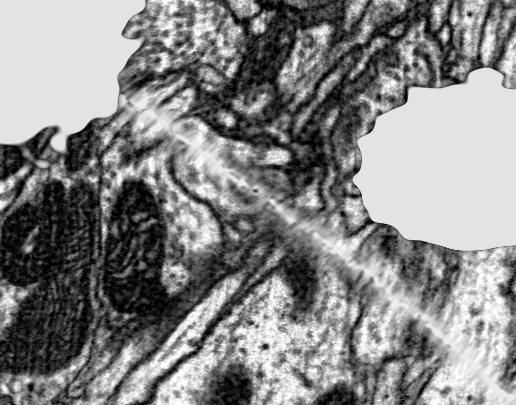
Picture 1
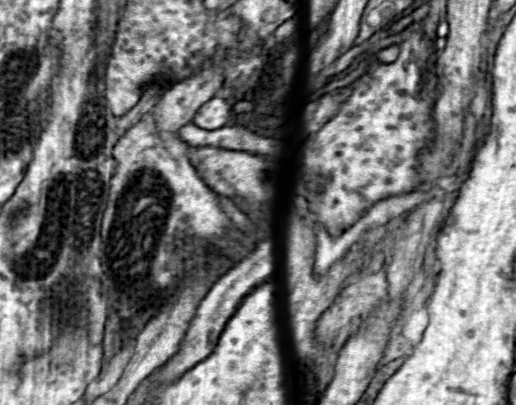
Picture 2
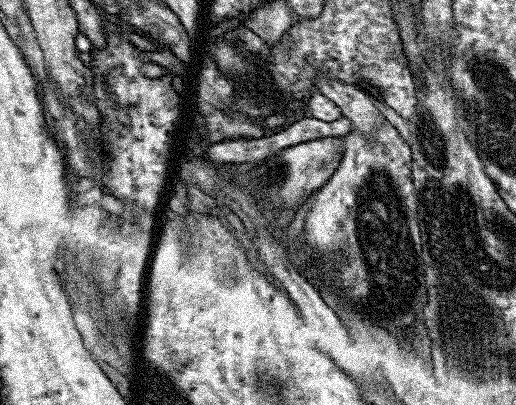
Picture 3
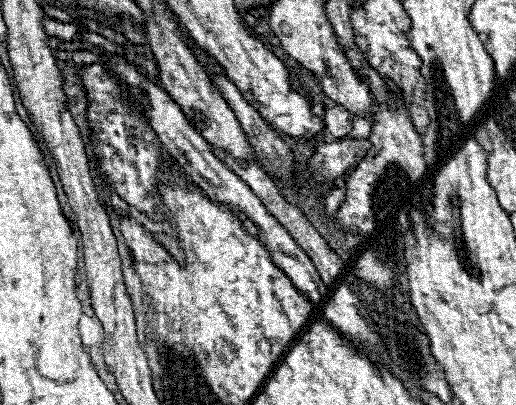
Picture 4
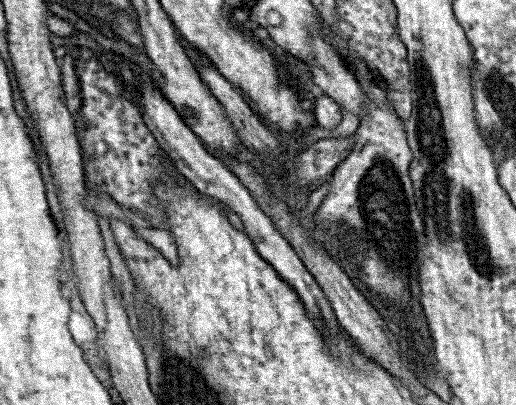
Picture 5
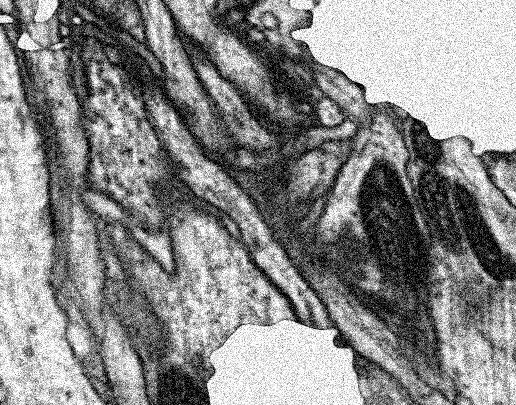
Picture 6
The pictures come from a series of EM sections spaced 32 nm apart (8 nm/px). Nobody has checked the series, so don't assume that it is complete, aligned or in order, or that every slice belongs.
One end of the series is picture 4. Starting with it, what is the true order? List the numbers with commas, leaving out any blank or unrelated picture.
4, 5, 6, 2, 3, 1

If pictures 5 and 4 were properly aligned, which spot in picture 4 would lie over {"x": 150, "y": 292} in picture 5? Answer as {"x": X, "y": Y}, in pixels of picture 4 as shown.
{"x": 158, "y": 296}

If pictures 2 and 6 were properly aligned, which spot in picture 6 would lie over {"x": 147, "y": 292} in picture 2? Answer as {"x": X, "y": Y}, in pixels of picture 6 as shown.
{"x": 384, "y": 296}

